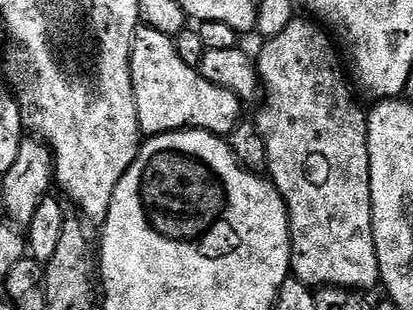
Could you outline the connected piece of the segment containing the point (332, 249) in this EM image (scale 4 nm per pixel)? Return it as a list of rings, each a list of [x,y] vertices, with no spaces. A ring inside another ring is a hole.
[[[291,22],[285,32],[266,39],[262,43],[263,51],[257,54],[257,69],[265,94],[267,90],[267,99],[259,110],[259,118],[257,117],[257,125],[267,149],[265,166],[266,169],[271,169],[269,176],[279,194],[287,201],[287,215],[291,220],[291,268],[294,277],[300,278],[312,288],[350,286],[367,292],[370,291],[370,286],[378,287],[381,282],[377,248],[373,244],[368,111],[359,107],[359,102],[347,83],[347,74],[339,63],[340,51],[332,35],[322,25],[311,22]]]

